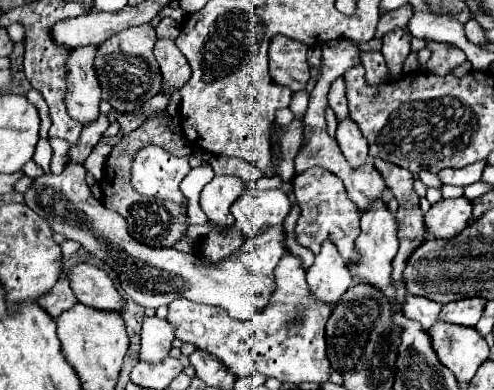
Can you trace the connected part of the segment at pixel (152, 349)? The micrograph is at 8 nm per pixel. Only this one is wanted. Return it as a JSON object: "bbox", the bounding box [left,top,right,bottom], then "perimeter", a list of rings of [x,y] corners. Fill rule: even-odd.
{"bbox":[139,317,175,363],"perimeter":[[[145,317],[143,331],[141,331],[139,359],[157,363],[163,357],[167,357],[169,349],[171,349],[171,343],[175,339],[173,333],[175,333],[175,327],[167,319]]]}

